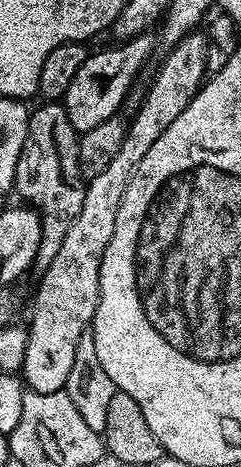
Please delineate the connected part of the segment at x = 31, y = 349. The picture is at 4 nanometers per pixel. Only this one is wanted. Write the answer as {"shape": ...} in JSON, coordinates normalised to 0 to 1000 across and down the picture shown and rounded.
{"shape":[[[838,71],[772,73],[730,99],[705,101],[577,227],[577,238],[527,266],[527,289],[502,317],[452,343],[452,351],[402,377],[357,392],[353,437],[320,454],[320,471],[286,488],[220,565],[174,580],[162,615],[145,621],[145,649],[129,655],[129,692],[108,692],[112,734],[87,807],[112,835],[237,839],[266,833],[303,788],[303,760],[320,754],[320,728],[365,713],[390,692],[411,649],[419,557],[452,514],[469,514],[469,488],[485,488],[485,445],[519,420],[535,385],[568,368],[602,325],[651,308],[668,283],[784,231],[784,214],[817,206],[859,158],[851,103],[859,84]]]}

